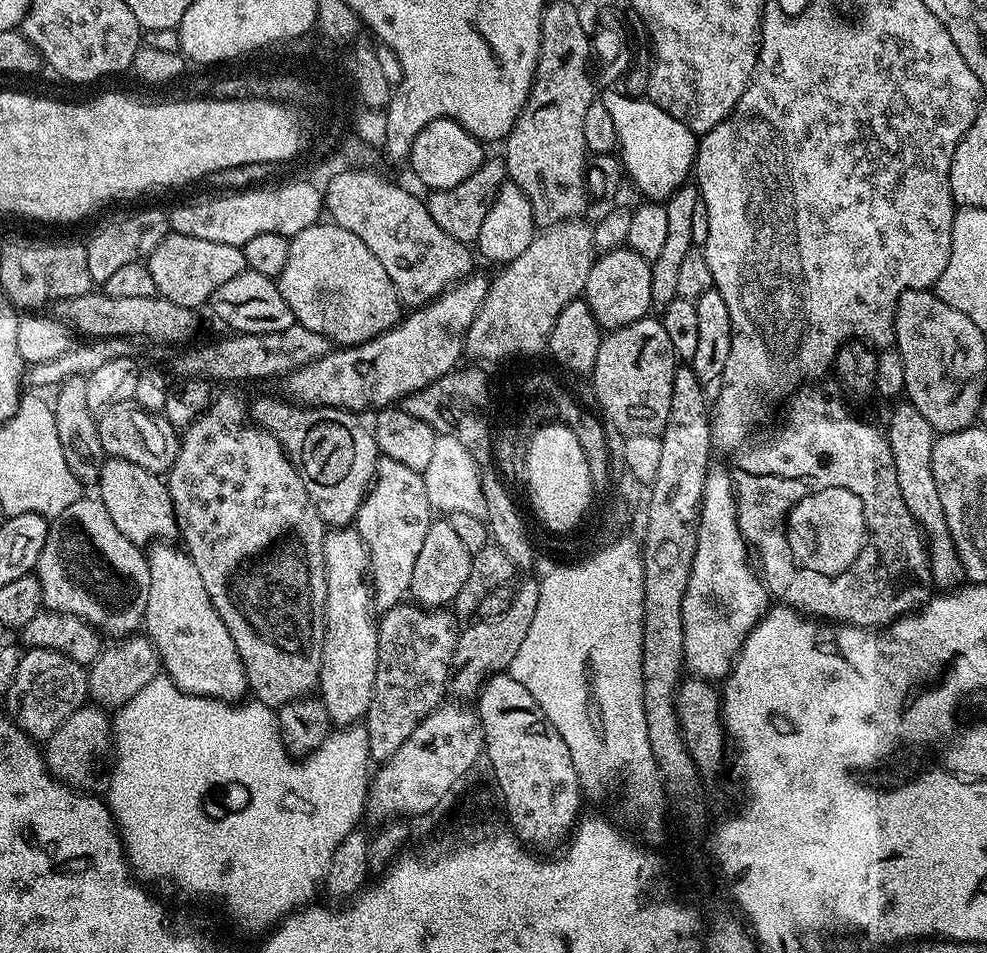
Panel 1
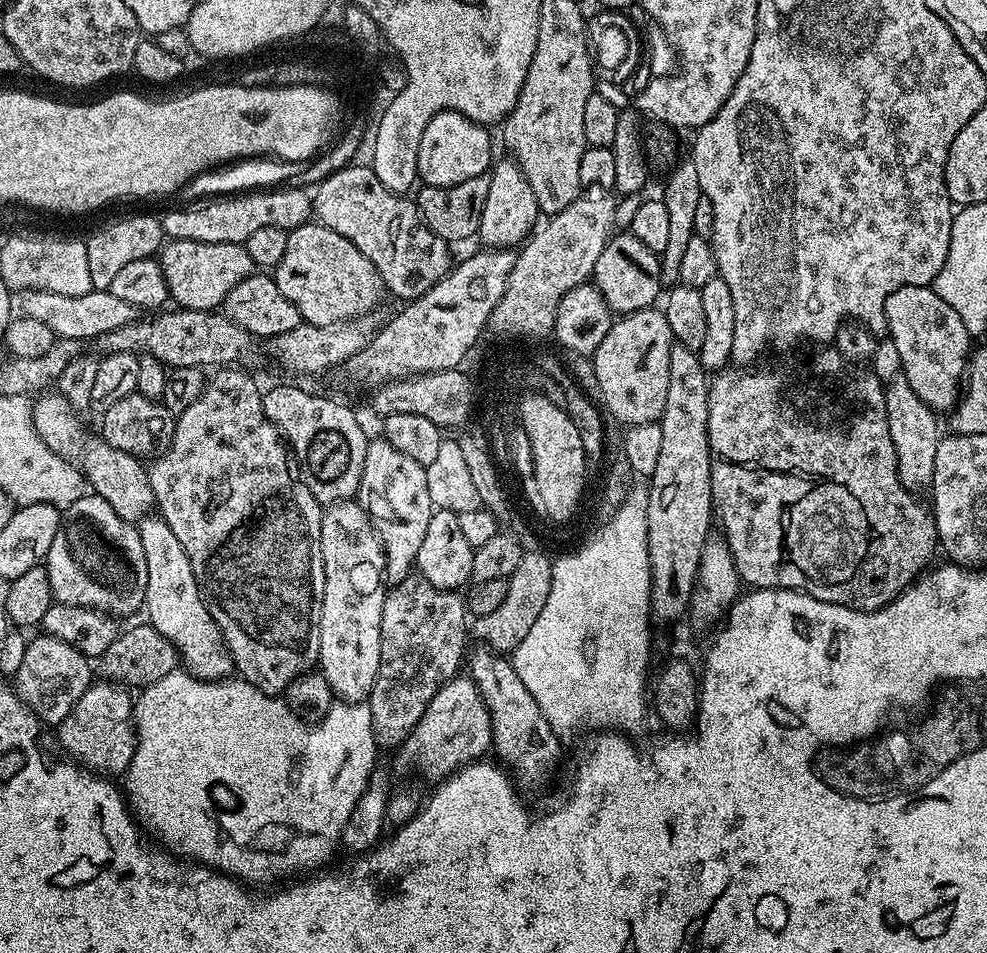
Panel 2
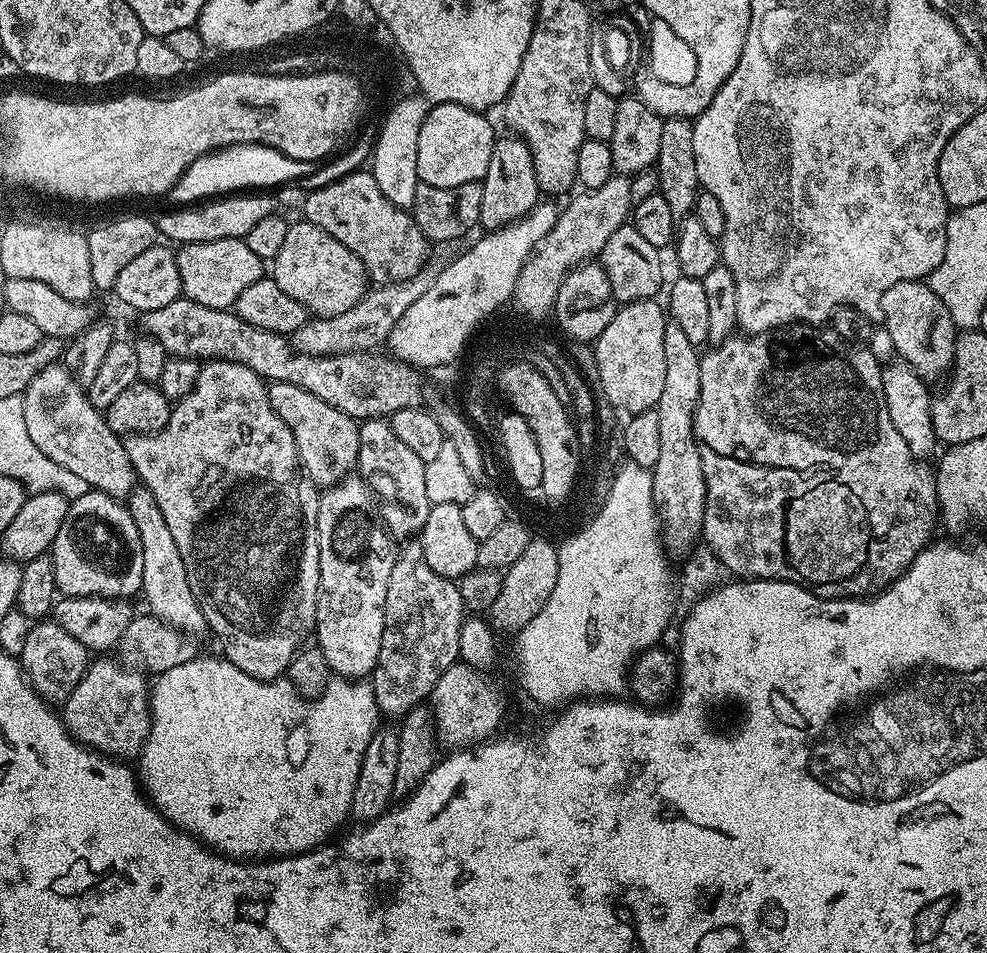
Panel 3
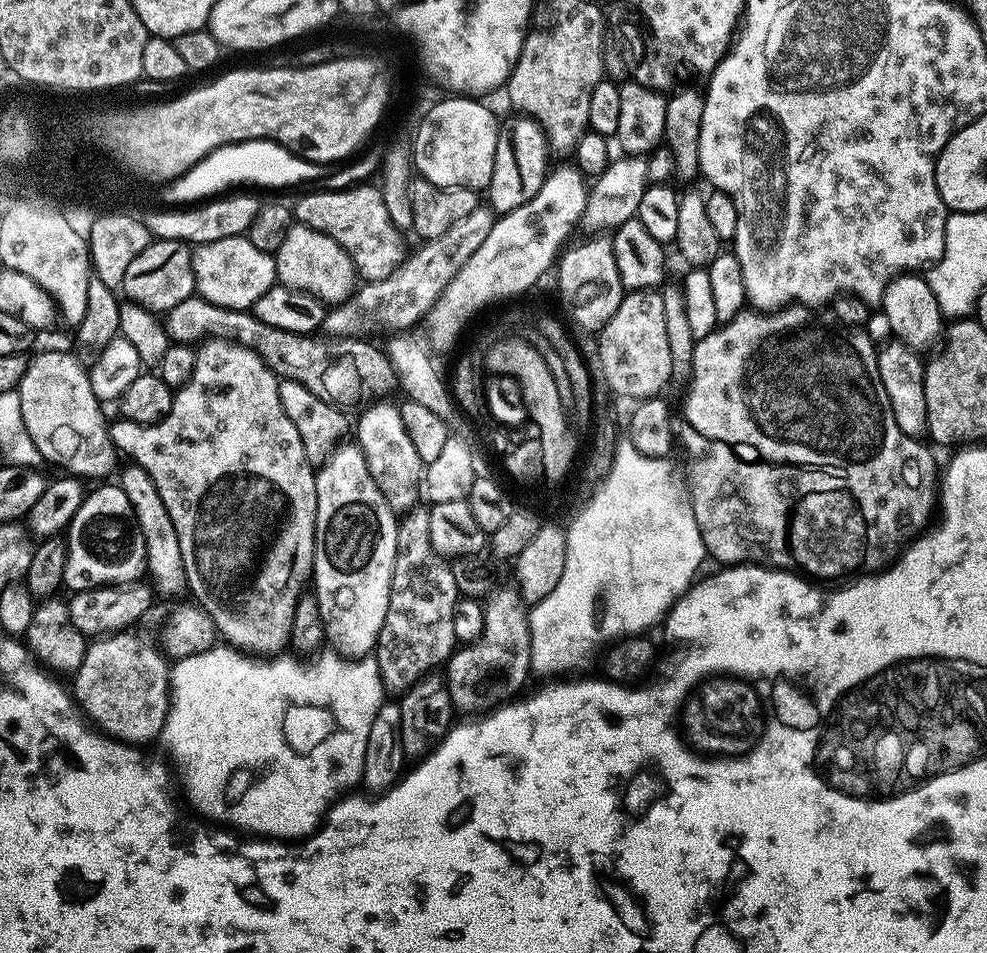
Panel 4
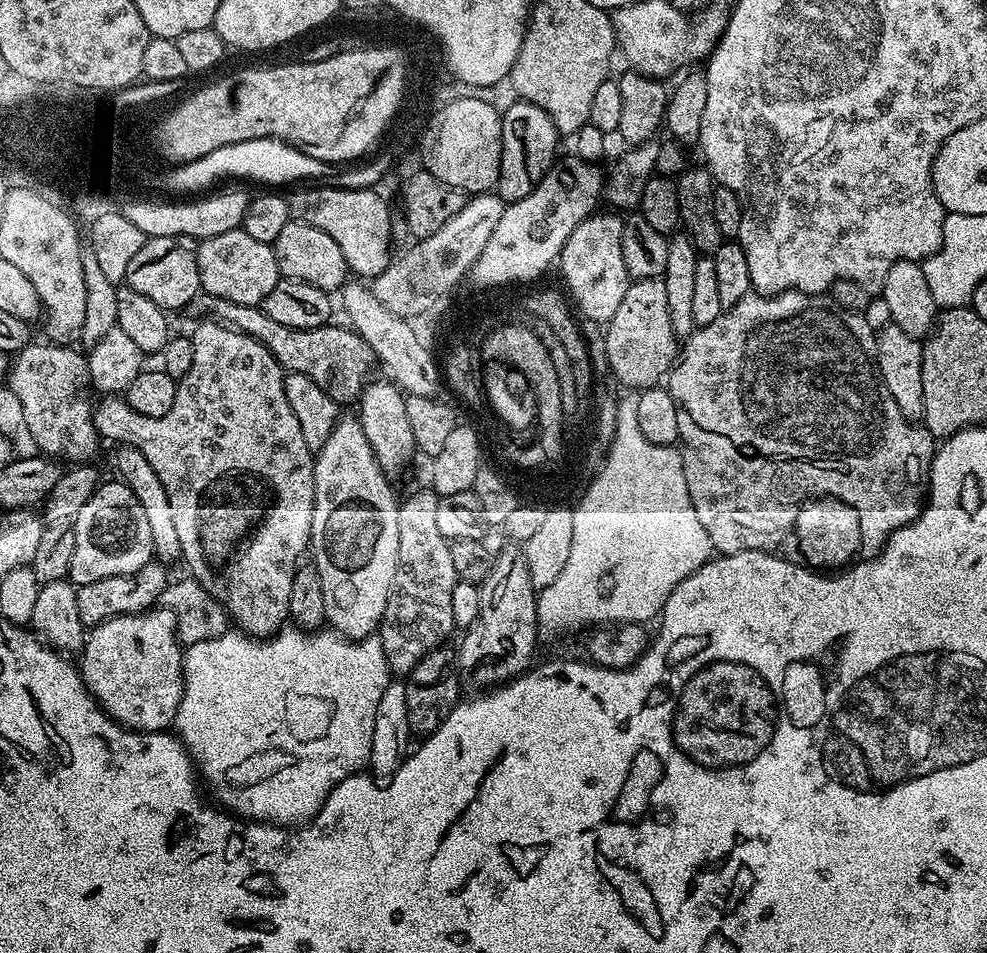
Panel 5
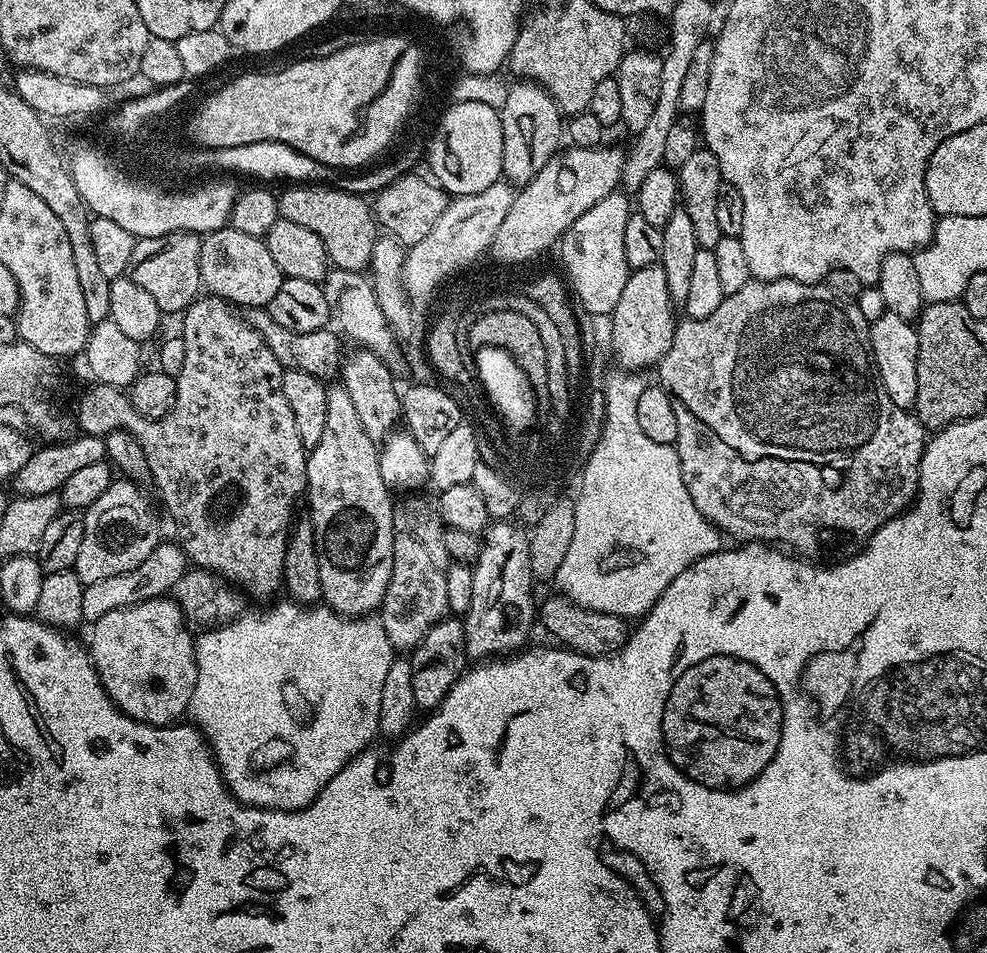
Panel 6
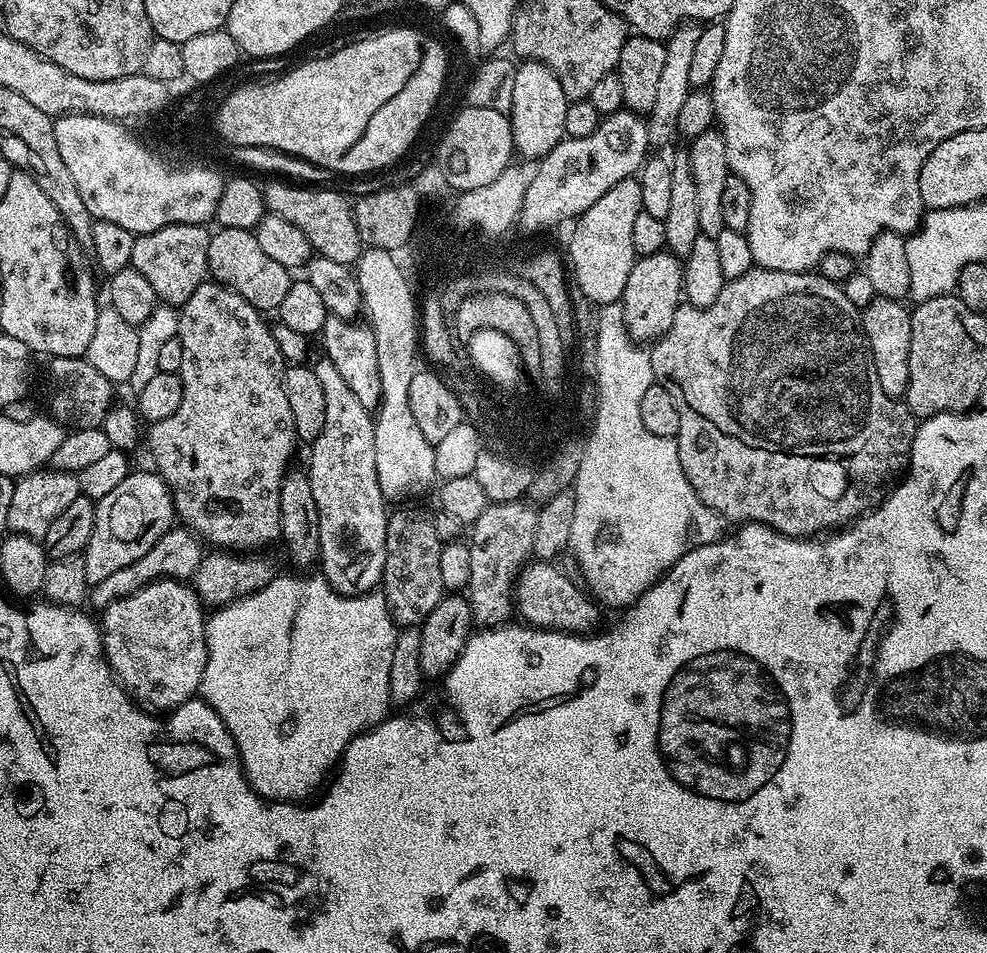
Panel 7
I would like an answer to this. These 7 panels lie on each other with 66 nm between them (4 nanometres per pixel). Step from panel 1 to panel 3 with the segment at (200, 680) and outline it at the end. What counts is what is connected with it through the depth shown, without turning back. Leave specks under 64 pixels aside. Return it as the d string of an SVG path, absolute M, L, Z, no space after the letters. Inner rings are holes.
M137 486L126 498L126 503L134 518L134 526L138 526L138 538L142 542L140 592L148 603L147 611L163 624L179 628L185 634L205 631L204 615L186 578L186 562L182 562L182 554L178 554L178 545L166 527L166 518L162 518L162 510L158 510L158 502L154 502L154 494L150 494L148 488Z

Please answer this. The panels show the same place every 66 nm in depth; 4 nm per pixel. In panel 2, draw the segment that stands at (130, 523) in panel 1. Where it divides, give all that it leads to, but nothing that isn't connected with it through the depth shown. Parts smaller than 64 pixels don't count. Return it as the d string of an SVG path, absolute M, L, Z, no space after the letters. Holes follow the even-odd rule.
M48 390L35 397L32 405L33 425L42 442L66 462L72 463L83 474L89 489L95 495L106 498L122 518L136 522L153 511L154 501L145 465L126 450L110 446L95 431L84 428L81 417L59 391Z

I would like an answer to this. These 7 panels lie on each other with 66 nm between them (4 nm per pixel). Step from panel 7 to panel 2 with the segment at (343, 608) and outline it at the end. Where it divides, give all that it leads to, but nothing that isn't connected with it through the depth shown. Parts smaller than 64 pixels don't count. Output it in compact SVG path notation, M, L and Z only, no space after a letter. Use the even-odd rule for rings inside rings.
M187 670L165 674L163 678L158 678L158 682L147 685L141 692L144 693L141 696L137 695L134 700L136 749L127 772L123 773L122 791L133 817L145 833L153 832L161 840L159 843L177 857L211 866L226 876L234 876L237 880L252 886L268 886L271 885L268 884L271 880L283 881L288 878L283 876L288 876L291 872L316 870L329 863L327 860L331 858L332 851L341 847L342 830L346 822L350 822L350 813L354 811L354 806L358 806L358 798L362 796L362 790L368 784L368 776L378 762L376 760L378 745L374 738L367 703L336 702L326 714L326 718L319 722L309 722L299 720L280 696L267 696L265 692L242 678L225 678L209 682L199 680Z

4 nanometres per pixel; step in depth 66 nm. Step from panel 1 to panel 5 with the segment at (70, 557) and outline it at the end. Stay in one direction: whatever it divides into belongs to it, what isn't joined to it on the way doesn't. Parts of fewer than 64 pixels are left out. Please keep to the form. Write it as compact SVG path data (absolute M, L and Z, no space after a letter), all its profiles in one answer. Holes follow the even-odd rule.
M119 479L101 483L96 492L78 510L76 519L71 521L74 530L74 558L70 562L67 579L79 586L86 582L98 582L98 578L114 578L118 574L134 574L134 570L142 570L142 566L153 563L152 539L150 538L150 522L146 522L146 514L142 511L142 502L134 498L134 494Z

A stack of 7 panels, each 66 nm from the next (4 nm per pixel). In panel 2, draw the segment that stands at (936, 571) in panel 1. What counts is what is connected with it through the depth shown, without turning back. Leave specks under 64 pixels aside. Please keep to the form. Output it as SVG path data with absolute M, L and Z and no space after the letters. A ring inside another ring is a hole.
M902 374L894 380L887 381L884 397L888 411L890 438L894 438L894 450L898 458L898 474L901 482L909 490L920 490L916 488L931 489L933 487L932 479L934 478L934 454L938 454L938 442L942 438L940 424L936 421L939 420L937 413L926 406L926 402L922 402L922 398L918 398L918 394L914 394L914 390L910 390L910 382L906 382L906 378Z

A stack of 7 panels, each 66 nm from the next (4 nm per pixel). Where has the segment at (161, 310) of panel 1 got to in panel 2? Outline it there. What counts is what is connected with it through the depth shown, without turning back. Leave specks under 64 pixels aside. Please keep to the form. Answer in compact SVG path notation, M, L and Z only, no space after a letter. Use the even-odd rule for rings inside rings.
M30 290L20 292L18 296L18 308L23 315L34 318L37 322L42 322L45 326L50 326L50 330L61 340L79 340L90 342L98 334L106 334L106 330L118 330L118 326L126 326L132 320L137 319L137 309L130 306L130 302L122 302L122 298L114 298L110 291L91 291L81 296L71 296L70 294L50 294L46 290Z

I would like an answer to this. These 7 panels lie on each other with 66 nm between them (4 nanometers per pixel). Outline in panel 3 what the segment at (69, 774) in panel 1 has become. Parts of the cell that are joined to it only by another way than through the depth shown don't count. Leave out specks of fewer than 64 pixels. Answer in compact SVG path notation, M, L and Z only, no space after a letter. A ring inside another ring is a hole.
M96 658L89 663L82 682L74 686L70 698L62 705L62 719L68 728L68 733L80 744L87 744L104 756L117 760L132 762L144 750L144 744L152 729L152 709L150 707L150 684L143 671L125 666L119 659Z

